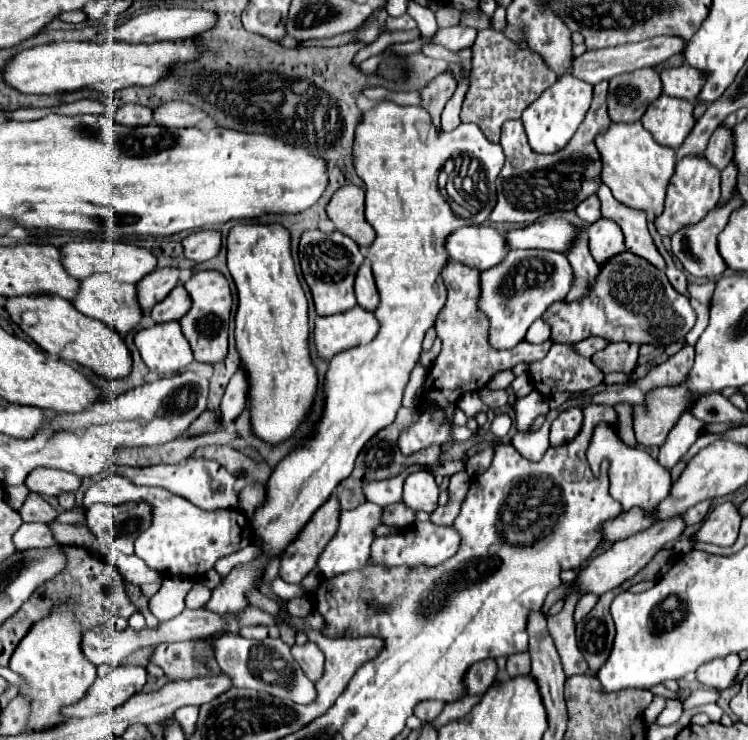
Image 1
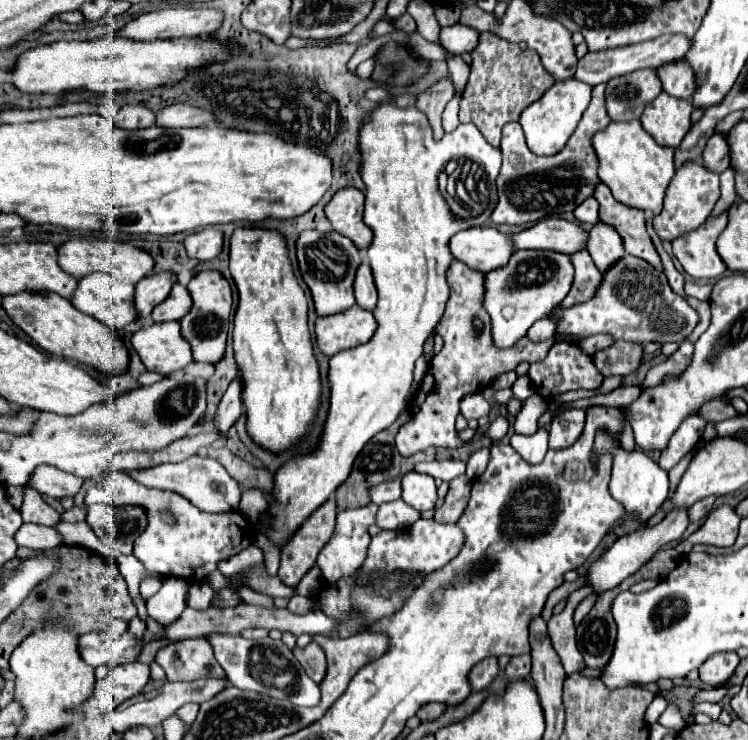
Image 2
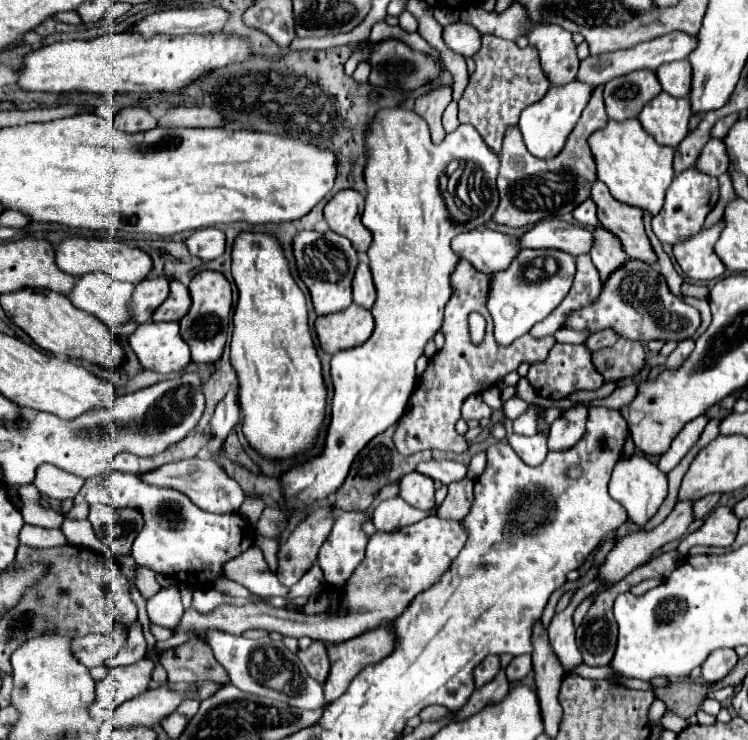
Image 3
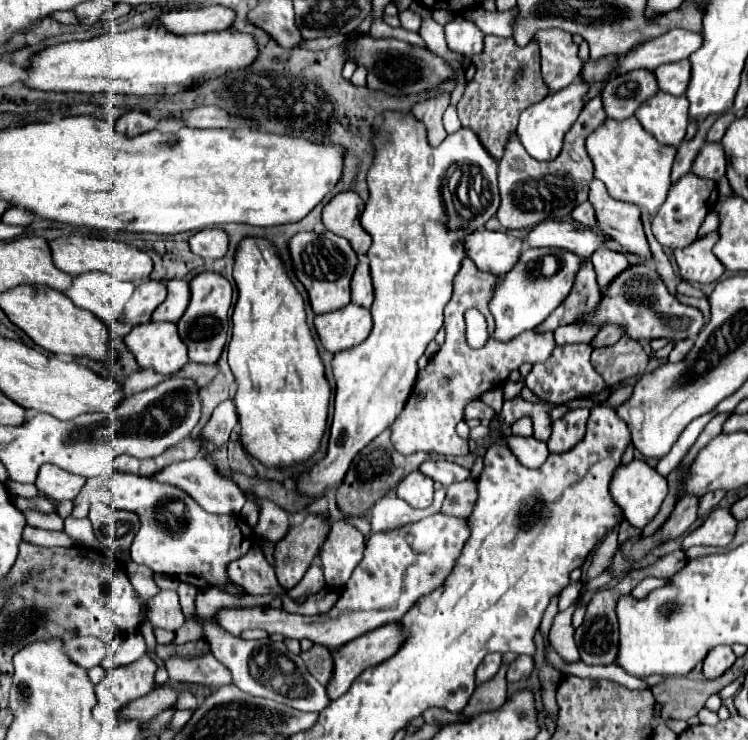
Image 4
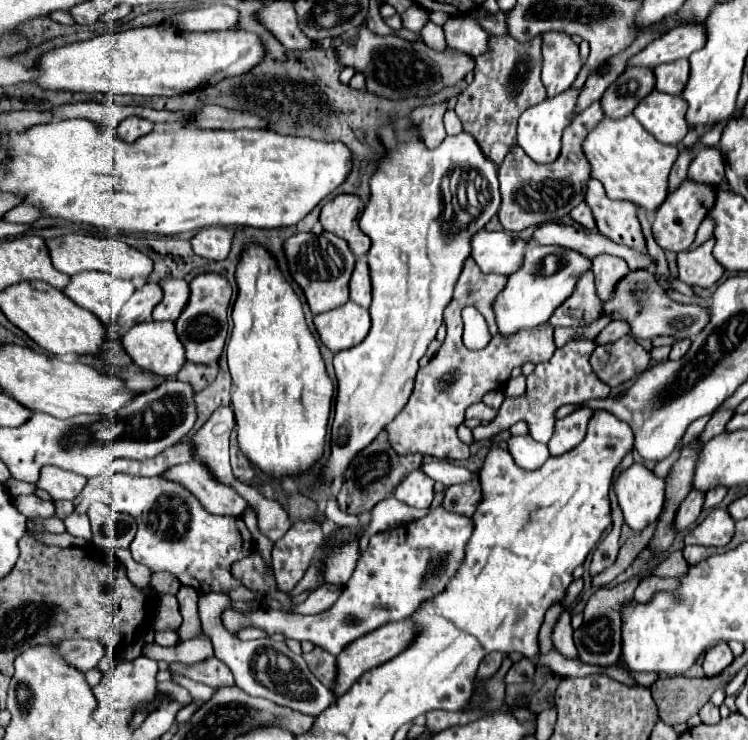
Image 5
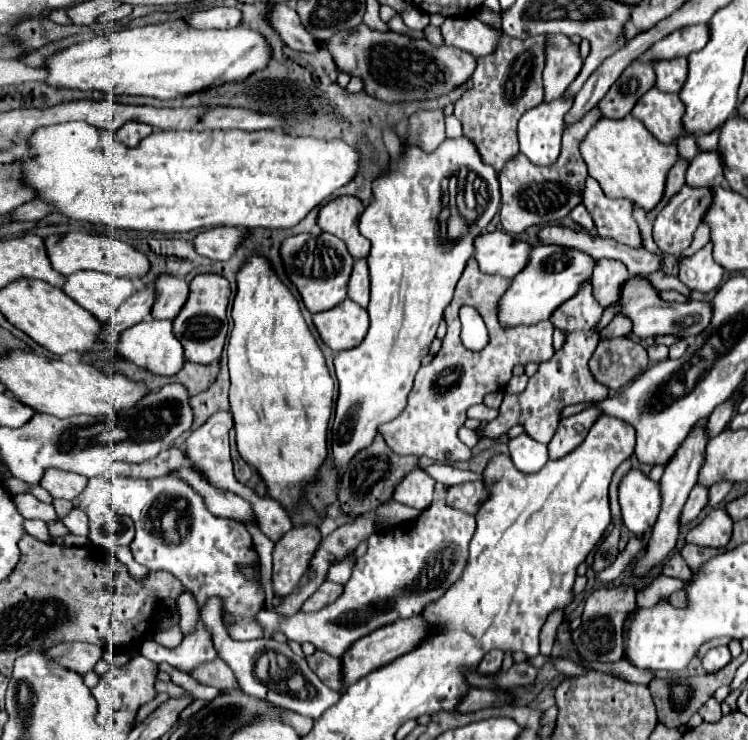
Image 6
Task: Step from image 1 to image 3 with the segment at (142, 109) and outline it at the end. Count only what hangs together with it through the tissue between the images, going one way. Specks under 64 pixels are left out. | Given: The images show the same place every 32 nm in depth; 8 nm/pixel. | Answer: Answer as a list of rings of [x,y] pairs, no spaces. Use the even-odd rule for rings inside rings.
[[[132,106],[122,108],[120,114],[114,120],[114,128],[118,128],[120,132],[130,132],[130,134],[152,130],[156,126],[158,126],[158,122],[156,122],[156,118],[148,110],[132,108]]]

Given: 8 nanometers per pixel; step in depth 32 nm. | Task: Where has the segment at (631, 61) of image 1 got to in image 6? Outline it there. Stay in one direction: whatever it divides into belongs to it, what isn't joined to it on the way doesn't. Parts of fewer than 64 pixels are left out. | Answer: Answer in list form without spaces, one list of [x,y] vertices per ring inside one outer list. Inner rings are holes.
[[[694,24],[692,28],[680,28],[668,34],[664,40],[658,40],[638,60],[652,64],[654,60],[672,60],[678,56],[688,56],[704,48],[708,40],[710,40],[710,24]]]

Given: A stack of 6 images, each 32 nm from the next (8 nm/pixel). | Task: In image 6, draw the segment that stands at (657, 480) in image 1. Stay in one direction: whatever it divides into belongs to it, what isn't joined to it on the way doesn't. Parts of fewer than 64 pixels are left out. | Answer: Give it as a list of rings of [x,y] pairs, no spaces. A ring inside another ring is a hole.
[[[630,470],[620,482],[620,508],[624,526],[642,536],[654,526],[660,512],[660,486],[640,470]]]

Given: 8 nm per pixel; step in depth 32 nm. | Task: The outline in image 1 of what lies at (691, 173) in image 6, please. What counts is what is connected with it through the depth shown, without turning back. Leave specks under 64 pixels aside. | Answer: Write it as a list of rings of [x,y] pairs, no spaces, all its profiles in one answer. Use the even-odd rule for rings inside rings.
[[[720,126],[712,134],[708,148],[704,150],[704,158],[718,170],[724,170],[732,162],[732,130]]]

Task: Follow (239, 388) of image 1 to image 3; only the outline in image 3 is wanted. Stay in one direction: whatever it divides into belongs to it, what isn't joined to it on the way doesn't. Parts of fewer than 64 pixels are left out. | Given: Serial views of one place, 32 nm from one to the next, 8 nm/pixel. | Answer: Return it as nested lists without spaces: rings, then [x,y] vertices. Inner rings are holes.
[[[232,388],[228,392],[228,396],[216,406],[214,410],[214,416],[208,424],[210,428],[210,434],[214,440],[218,442],[226,442],[230,430],[240,422],[240,412],[236,408],[236,388]]]

